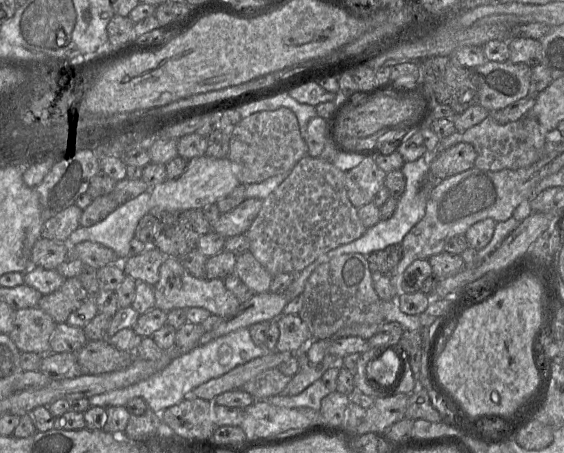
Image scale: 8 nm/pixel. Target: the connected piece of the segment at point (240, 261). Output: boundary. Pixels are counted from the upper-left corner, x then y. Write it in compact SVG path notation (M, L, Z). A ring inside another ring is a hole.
M250 251L237 256L234 273L255 294L270 290L273 276L260 264Z

